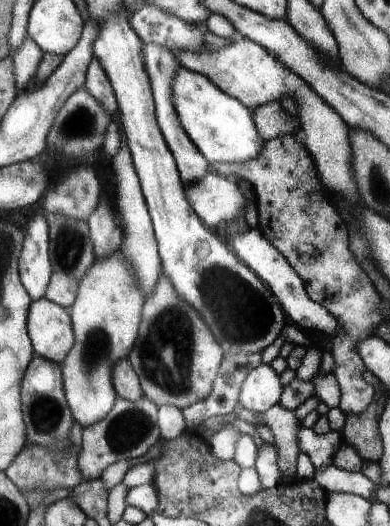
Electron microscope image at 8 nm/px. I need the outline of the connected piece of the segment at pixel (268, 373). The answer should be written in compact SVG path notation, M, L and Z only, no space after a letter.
M261 363L243 377L238 400L244 409L264 413L281 401L284 388L271 365Z

